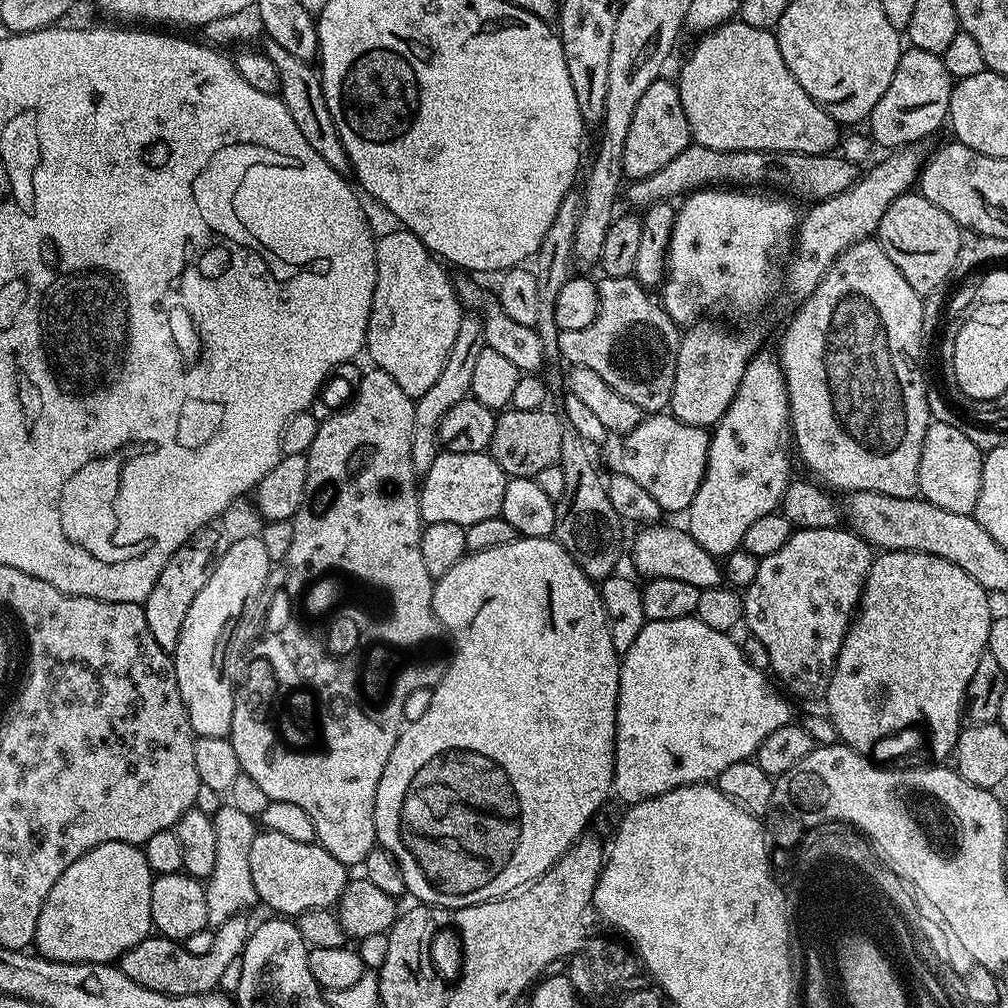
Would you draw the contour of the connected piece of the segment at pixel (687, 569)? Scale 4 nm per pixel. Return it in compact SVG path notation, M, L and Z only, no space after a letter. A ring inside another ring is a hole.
M664 522L644 526L632 540L632 564L644 578L678 578L678 582L690 582L699 588L719 588L722 584L722 564L711 556L683 527L667 528Z

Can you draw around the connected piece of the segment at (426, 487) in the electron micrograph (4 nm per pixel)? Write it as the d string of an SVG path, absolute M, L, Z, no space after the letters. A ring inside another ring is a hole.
M441 451L434 458L434 466L423 473L419 485L420 518L424 524L454 522L465 526L482 522L482 518L500 515L501 496L506 477L498 462L487 451Z

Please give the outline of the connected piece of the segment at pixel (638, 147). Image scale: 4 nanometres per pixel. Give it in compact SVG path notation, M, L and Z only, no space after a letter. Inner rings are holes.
M658 78L650 86L638 104L634 106L634 116L630 118L630 128L626 130L623 175L629 181L643 180L644 177L662 170L670 158L682 154L690 143L690 133L686 122L686 110L682 110L679 87L665 78Z

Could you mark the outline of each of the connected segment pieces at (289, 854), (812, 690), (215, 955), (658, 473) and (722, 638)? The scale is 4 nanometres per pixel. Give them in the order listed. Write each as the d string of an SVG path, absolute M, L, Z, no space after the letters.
M260 830L251 849L250 873L256 899L284 918L295 918L302 912L313 912L319 908L328 910L339 905L350 883L349 865L334 858L334 854L319 842L300 839L299 835L287 836L281 832Z
M844 526L839 528L796 528L780 550L774 550L774 554L770 554L769 556L759 557L760 565L758 566L758 570L754 574L750 586L743 589L742 592L742 599L744 601L743 623L745 625L748 624L747 631L751 633L751 635L756 636L758 642L762 642L762 646L766 646L766 654L770 654L769 669L771 675L775 677L785 689L788 687L794 695L801 696L804 700L816 700L819 696L821 699L821 697L827 693L828 683L832 677L832 671L834 670L836 659L840 653L840 647L844 641L844 633L846 631L844 612L850 611L849 613L851 613L853 609L857 607L858 601L862 595L864 579L868 576L868 568L872 565L873 559L874 552L868 543L860 536L857 536L855 532Z
M239 914L226 918L215 929L216 941L207 954L192 954L179 940L171 940L159 934L148 936L138 946L126 950L118 961L118 966L126 978L134 978L138 986L146 986L167 996L197 996L220 988L222 974L229 969L229 963L244 953L248 935L254 927L247 915Z
M648 414L641 419L634 431L623 437L624 449L620 452L619 471L625 472L654 502L658 502L661 513L683 513L689 506L704 476L704 463L708 460L709 433L704 428L691 428L688 424L680 424L670 414Z
M695 615L673 620L650 620L644 623L642 631L638 633L638 638L634 638L630 650L623 652L618 682L618 706L616 707L616 761L614 762L612 792L618 799L625 800L625 805L641 804L643 800L649 800L658 794L666 794L670 790L687 784L714 782L723 772L730 770L736 764L753 759L756 751L762 746L762 742L766 742L766 738L770 738L774 730L786 726L793 719L791 706L780 697L781 689L763 671L755 669L750 662L746 662L743 647L737 641L735 644L732 638L729 633L710 630L710 626L696 619Z

